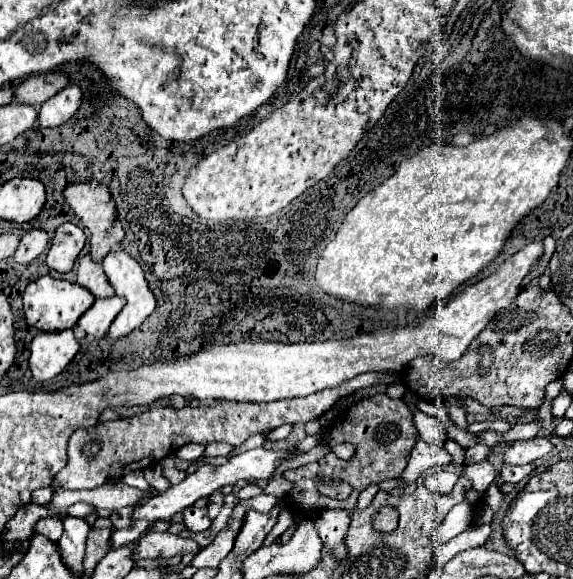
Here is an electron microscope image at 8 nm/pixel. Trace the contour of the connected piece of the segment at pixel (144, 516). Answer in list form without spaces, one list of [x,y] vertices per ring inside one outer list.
[[[254,448],[254,450],[248,450],[248,452],[242,452],[242,454],[236,454],[234,458],[230,458],[226,464],[222,466],[214,466],[214,464],[202,464],[198,466],[192,474],[188,474],[180,484],[174,484],[170,486],[168,490],[160,492],[158,496],[154,496],[148,504],[144,504],[140,510],[134,512],[132,516],[132,528],[130,530],[114,530],[112,534],[112,542],[114,542],[114,548],[118,546],[124,546],[124,544],[130,544],[132,540],[136,540],[150,522],[154,520],[170,520],[176,512],[192,506],[198,498],[208,498],[210,494],[214,494],[218,488],[222,486],[228,486],[228,484],[238,484],[240,480],[272,480],[274,472],[280,468],[280,464],[288,462],[290,458],[298,456],[298,452],[294,450],[266,450],[266,448]]]

